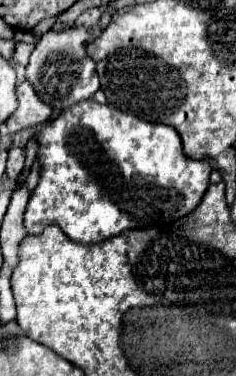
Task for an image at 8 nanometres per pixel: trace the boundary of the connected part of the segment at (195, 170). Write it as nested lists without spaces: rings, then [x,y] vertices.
[[[83,100],[65,108],[57,118],[45,122],[37,132],[41,178],[33,190],[23,224],[29,234],[41,234],[45,226],[57,224],[73,242],[95,244],[115,234],[133,228],[143,216],[179,220],[201,202],[209,186],[211,164],[207,160],[193,160],[183,154],[181,138],[175,128],[165,124],[149,124],[137,116],[97,104],[95,100]]]

